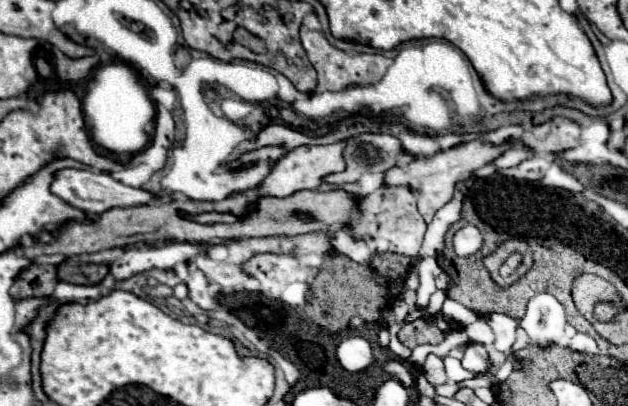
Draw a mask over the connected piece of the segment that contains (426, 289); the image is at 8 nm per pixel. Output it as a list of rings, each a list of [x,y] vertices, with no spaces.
[[[425,257],[419,263],[419,289],[417,289],[417,307],[419,309],[427,309],[429,305],[429,297],[431,293],[437,289],[435,287],[435,275],[441,273],[441,267],[437,265],[437,261],[433,257]]]

